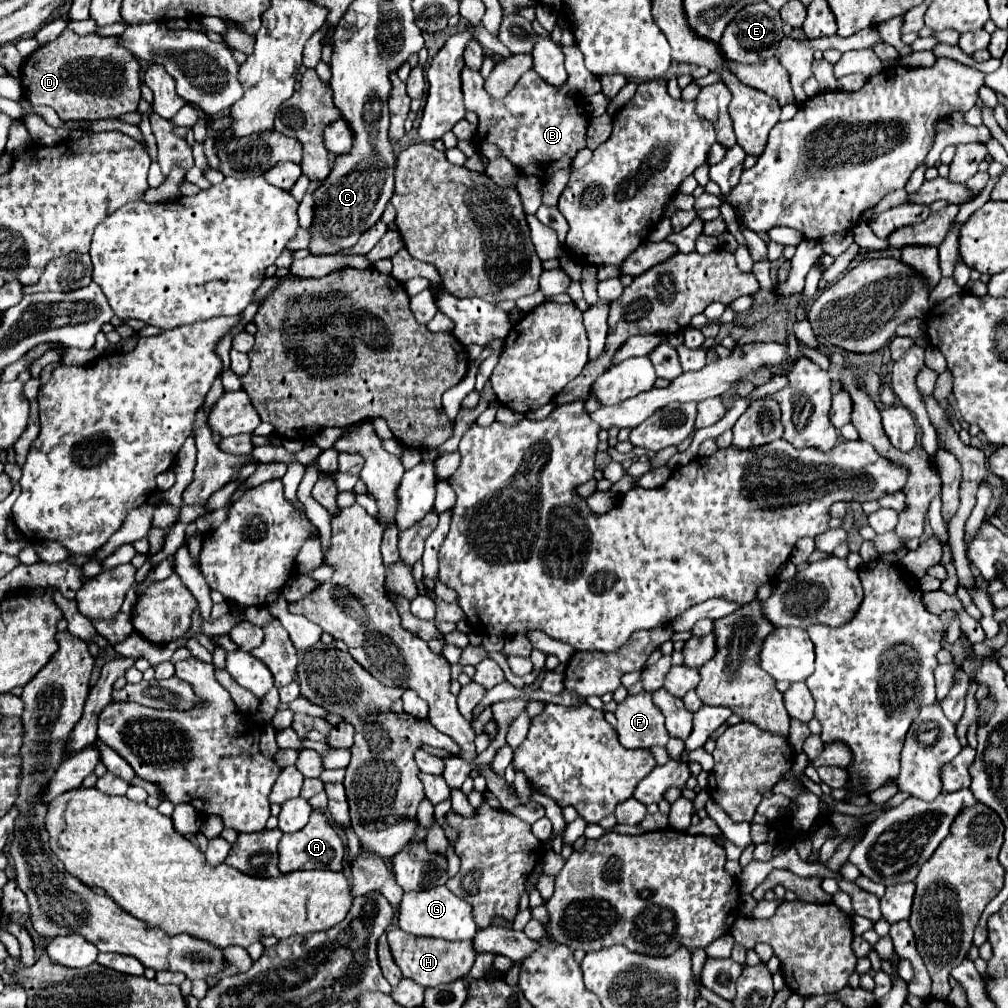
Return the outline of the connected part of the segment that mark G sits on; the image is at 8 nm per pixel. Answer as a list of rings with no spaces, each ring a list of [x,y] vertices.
[[[446,885],[404,893],[398,911],[400,911],[400,915],[398,915],[400,929],[404,929],[410,935],[440,937],[446,941],[462,941],[462,939],[474,939],[474,935],[478,931],[470,903],[466,903],[464,899],[450,893],[446,889]]]

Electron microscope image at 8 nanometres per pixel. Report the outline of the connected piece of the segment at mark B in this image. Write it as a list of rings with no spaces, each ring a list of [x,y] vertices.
[[[464,67],[464,107],[466,111],[474,111],[480,119],[474,145],[484,157],[496,159],[498,155],[504,155],[518,167],[520,173],[536,175],[542,183],[546,183],[554,171],[570,167],[576,151],[586,147],[588,111],[584,97],[568,97],[566,93],[560,93],[556,87],[542,81],[542,77],[532,69],[526,71],[514,89],[500,101],[490,99],[482,85],[484,79],[480,73]]]

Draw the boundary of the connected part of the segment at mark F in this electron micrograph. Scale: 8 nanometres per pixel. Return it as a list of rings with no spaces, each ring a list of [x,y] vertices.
[[[652,693],[628,695],[614,711],[618,719],[620,743],[626,749],[654,747],[668,743],[668,731],[660,709],[652,703]]]

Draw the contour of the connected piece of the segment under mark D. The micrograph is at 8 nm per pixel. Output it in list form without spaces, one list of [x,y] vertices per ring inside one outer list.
[[[64,29],[62,35],[48,43],[46,47],[40,47],[34,51],[28,59],[22,63],[22,95],[32,105],[48,105],[52,107],[62,121],[70,119],[110,119],[118,117],[128,111],[136,111],[138,99],[140,99],[140,65],[136,57],[118,43],[116,37],[100,37],[98,33],[90,35],[78,35],[70,29]]]

